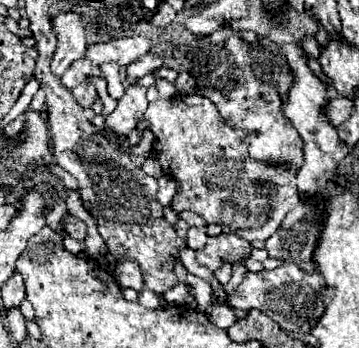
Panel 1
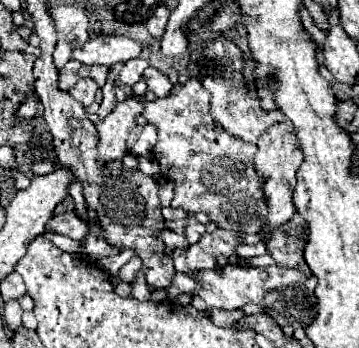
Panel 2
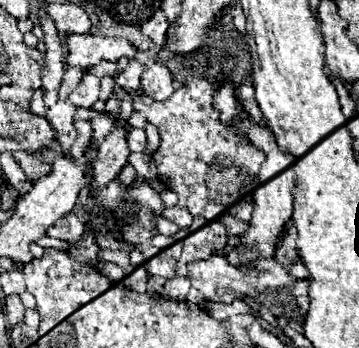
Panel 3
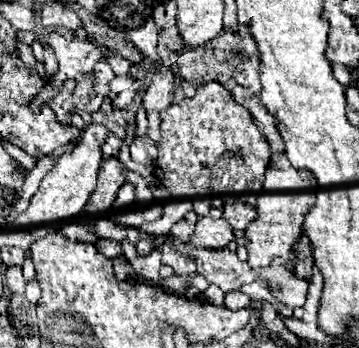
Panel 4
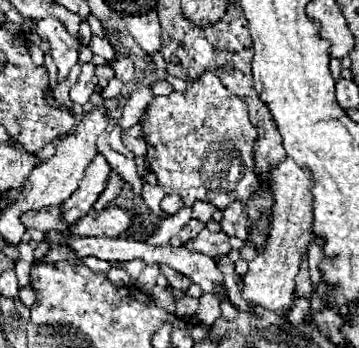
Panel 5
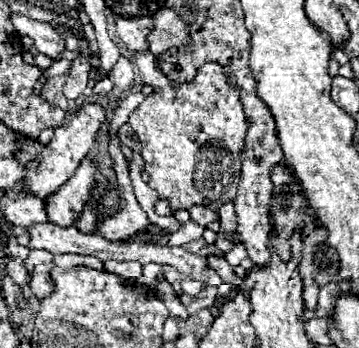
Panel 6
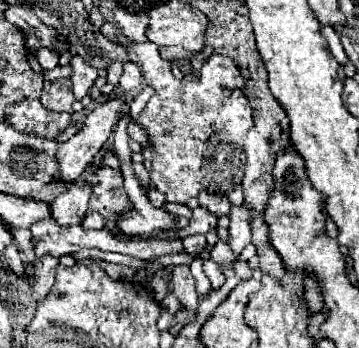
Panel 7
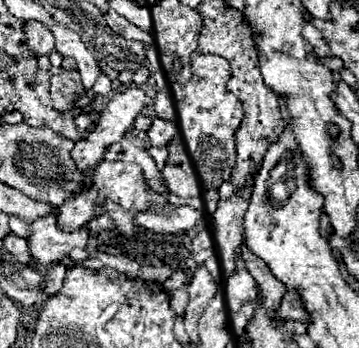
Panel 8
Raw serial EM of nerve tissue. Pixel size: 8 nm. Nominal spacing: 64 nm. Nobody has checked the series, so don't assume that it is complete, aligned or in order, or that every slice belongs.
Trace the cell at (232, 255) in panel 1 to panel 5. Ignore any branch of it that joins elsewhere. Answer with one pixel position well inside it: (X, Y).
(214, 245)

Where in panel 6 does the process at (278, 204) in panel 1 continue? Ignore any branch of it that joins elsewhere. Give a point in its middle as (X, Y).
(191, 137)

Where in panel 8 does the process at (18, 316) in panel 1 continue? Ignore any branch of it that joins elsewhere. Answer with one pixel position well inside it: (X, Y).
(17, 246)

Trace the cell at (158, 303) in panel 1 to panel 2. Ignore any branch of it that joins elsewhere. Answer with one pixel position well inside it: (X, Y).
(140, 290)

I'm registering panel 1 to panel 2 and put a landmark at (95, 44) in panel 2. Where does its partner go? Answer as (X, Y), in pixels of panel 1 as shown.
(97, 43)

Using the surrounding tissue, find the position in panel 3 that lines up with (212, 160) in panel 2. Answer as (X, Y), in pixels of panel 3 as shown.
(216, 167)

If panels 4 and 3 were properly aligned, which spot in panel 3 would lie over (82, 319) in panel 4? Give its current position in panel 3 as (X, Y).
(74, 324)

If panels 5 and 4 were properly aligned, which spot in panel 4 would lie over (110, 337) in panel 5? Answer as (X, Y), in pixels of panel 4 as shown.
(115, 328)

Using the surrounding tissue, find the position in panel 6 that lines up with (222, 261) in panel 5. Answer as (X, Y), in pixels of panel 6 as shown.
(217, 265)

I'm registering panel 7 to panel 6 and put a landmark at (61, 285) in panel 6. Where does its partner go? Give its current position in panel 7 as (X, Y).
(56, 286)

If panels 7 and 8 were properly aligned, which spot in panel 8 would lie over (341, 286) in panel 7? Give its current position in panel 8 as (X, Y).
(332, 288)

